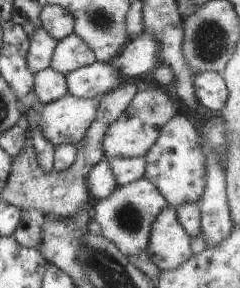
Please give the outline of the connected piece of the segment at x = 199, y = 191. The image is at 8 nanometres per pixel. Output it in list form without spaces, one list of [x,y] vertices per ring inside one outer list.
[[[175,115],[162,127],[159,138],[144,155],[144,179],[147,179],[165,197],[171,207],[199,202],[205,191],[207,161],[199,149],[201,137],[193,121],[185,115]]]

